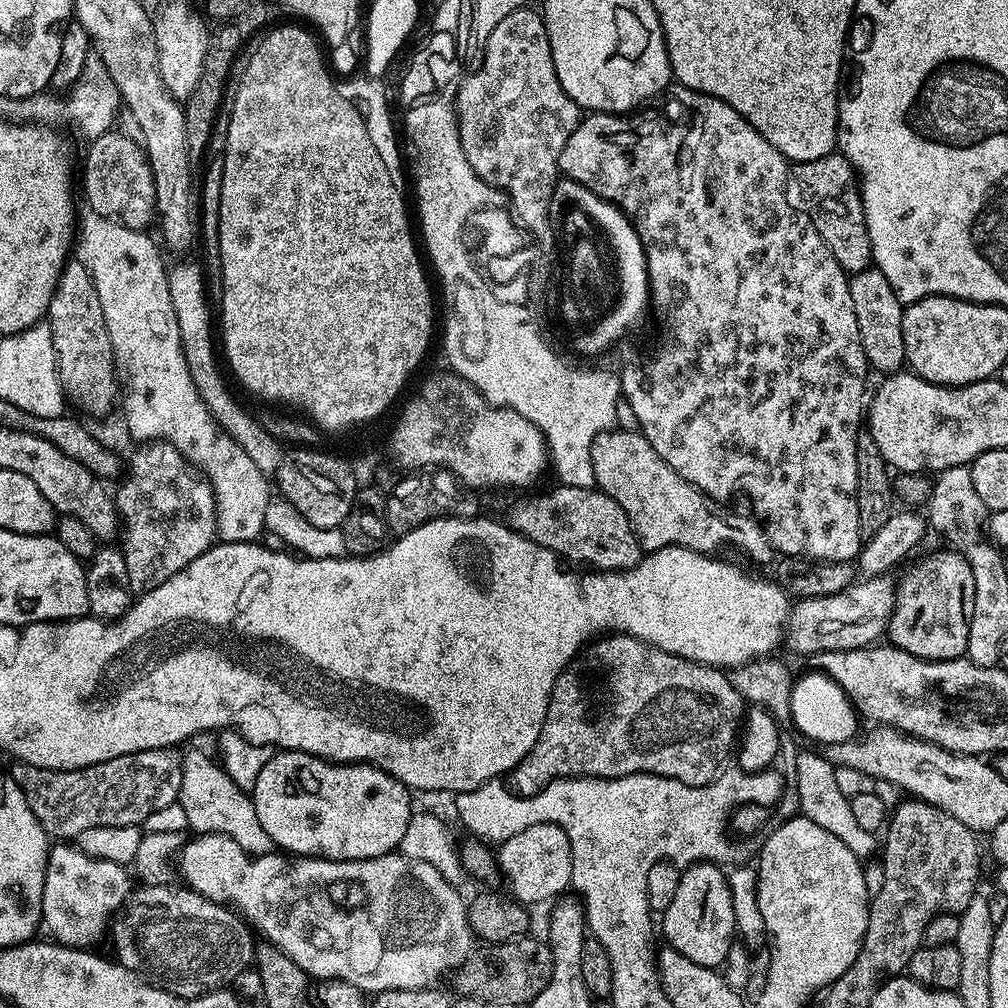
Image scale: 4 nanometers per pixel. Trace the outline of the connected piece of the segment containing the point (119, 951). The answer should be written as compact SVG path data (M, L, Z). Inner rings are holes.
M158 883L140 887L110 924L110 940L112 936L112 944L116 947L114 956L122 966L139 972L145 980L175 996L205 996L207 992L231 985L236 975L253 963L253 933L233 909L207 900L187 886L172 889L167 883Z

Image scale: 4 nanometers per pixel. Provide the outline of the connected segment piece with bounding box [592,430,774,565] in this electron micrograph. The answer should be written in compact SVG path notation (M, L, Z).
M611 430L602 433L592 444L592 462L595 478L595 487L606 493L626 514L632 523L641 545L645 549L658 548L689 548L695 552L716 554L719 548L729 544L740 552L752 556L756 564L771 565L774 560L774 549L768 541L763 527L755 519L747 520L744 516L731 516L723 503L717 502L704 492L699 492L690 482L680 477L671 466L650 446L650 442L640 432L621 432Z

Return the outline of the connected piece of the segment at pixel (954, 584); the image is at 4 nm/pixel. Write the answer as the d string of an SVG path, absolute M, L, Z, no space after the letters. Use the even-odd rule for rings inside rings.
M959 551L936 552L920 560L896 586L896 605L888 623L887 643L901 648L923 660L958 660L968 651L970 618L974 614L974 574L968 559Z

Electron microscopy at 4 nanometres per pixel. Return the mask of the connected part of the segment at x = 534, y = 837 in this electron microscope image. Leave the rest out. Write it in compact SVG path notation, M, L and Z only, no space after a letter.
M535 824L522 834L514 834L514 838L504 841L498 848L498 872L508 879L508 888L513 897L525 906L540 904L543 900L555 901L561 894L569 891L572 882L572 847L570 838L566 838L564 831L557 824Z

